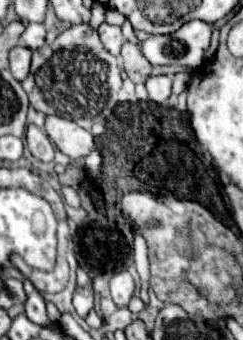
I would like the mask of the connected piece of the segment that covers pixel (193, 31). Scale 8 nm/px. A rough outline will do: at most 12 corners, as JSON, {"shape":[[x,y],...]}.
{"shape":[[199,19],[173,35],[151,35],[141,53],[151,65],[199,67],[211,25]]}

